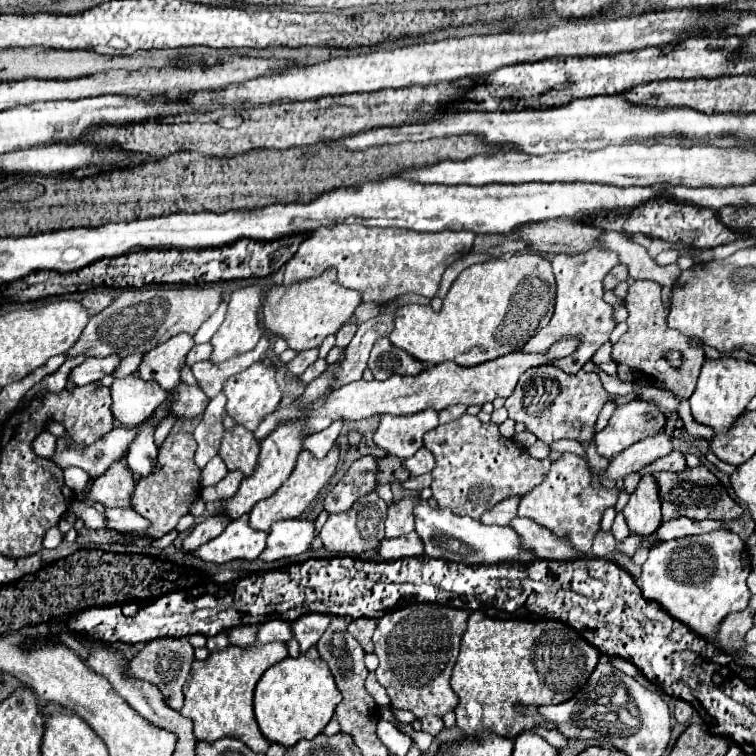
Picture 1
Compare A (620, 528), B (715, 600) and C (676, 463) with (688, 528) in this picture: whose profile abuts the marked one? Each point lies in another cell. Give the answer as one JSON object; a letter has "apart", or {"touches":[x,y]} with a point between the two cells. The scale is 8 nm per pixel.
{"A":"apart","B":{"touches":[693,534]},"C":"apart"}

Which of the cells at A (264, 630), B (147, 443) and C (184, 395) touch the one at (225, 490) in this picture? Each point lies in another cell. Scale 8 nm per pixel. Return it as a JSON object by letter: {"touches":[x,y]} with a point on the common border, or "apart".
{"A":"apart","B":"apart","C":"apart"}

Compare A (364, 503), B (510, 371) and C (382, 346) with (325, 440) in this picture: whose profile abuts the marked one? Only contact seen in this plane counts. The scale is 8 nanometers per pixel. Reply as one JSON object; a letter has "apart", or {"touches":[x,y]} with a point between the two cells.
{"A":"apart","B":{"touches":[327,426]},"C":"apart"}

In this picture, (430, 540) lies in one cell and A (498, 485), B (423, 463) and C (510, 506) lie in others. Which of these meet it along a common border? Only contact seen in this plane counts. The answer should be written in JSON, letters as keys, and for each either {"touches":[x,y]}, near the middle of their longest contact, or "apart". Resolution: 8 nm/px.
{"A":{"touches":[458,514]},"B":"apart","C":{"touches":[493,524]}}

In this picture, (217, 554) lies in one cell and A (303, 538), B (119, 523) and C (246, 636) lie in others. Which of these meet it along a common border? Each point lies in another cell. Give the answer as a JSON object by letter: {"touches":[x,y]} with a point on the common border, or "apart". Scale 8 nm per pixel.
{"A":{"touches":[264,547]},"B":"apart","C":"apart"}

